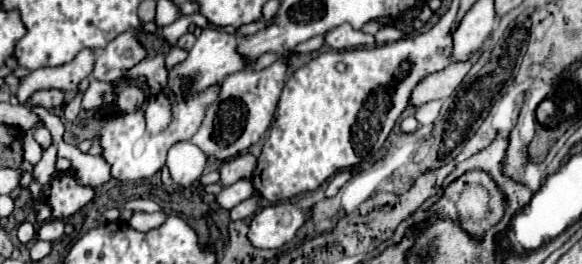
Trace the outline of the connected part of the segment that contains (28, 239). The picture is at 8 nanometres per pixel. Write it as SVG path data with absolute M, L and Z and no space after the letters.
M24 221L24 223L18 227L18 239L20 239L22 243L32 243L34 237L36 237L36 231L34 231L32 223L30 223L30 221Z

